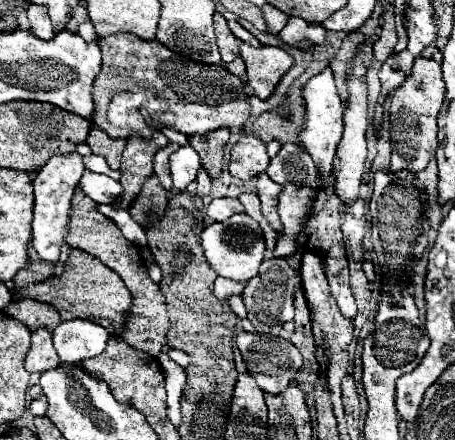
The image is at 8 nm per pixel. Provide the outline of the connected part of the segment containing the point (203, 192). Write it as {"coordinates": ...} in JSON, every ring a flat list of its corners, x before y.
{"coordinates":[[204,168,198,172,196,182,198,182,198,190,196,190,196,194,198,194,202,200,206,200,206,198,210,196,210,184,212,184,212,182,210,182,210,176,206,174]]}

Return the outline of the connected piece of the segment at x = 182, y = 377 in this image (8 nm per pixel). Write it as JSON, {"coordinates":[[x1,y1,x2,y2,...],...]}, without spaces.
{"coordinates":[[160,354,158,362,164,370,165,388,167,391,166,414,170,416,172,424,180,424,182,412,180,412,180,400,184,394,184,386,186,386,186,372,182,366,178,366,168,354]]}

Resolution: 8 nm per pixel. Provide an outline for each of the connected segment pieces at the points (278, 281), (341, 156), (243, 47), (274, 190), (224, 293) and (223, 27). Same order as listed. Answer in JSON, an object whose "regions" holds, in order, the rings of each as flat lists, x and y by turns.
{"regions":[[[270,258,270,260,262,260,260,264,260,274,256,278,252,278,244,292,244,304,248,308,248,320,254,324,256,332,268,332,278,336,278,332,282,330,282,324,290,322,294,318,294,290,296,284,300,282,298,272,288,264,286,258]],[[358,48,358,54,354,56,354,68,350,72,350,80,348,80,348,110,344,112,344,136,342,140,338,142,338,148,336,148,336,160,334,160,334,178,336,178,336,194,346,202,346,204,352,204,356,198,358,198,358,188,362,184,362,174,366,170,366,128,368,128,368,116,366,116,366,108,368,108,368,102,366,102,366,68,362,64,362,54,360,54,360,48]],[[240,42,240,58,246,62,248,84,260,100,266,100,278,80,292,66,292,56,280,46,260,46,252,48,246,42]],[[260,174,256,178,256,186,258,186,258,196,260,196,260,202,262,202,262,214,264,218,270,222,270,226,282,234,282,222,280,222,280,216,278,216,278,196,282,192,282,186,280,184,274,184,266,174]],[[216,278,214,282,214,296,218,300,228,300,230,296,236,296,240,294,244,288,244,284,238,284,238,282,232,282,232,280,226,280,226,278]],[[220,12,214,14,214,30,216,30,216,38,218,38,218,48,220,48,222,60,228,64,238,56,238,40,230,32,230,28,226,24,226,18]]]}

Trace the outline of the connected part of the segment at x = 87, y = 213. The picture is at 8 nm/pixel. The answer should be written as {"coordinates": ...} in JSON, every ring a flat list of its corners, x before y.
{"coordinates":[[76,188,74,198,72,198,72,208,70,208,70,236,68,244,72,248,80,248,84,252,88,252,90,256,102,260,108,268,112,268,116,274,122,276,124,284,128,286,128,290,134,296,134,304,132,304,132,312,130,318,126,320,126,332,122,334,122,338,136,348,142,348,144,352,150,352,150,356,158,356,166,344,166,332,168,332,168,312,166,312,166,300,158,288,158,284,154,284,148,276,148,268,140,256,140,248,132,242,128,242,124,238,124,234,120,232,118,226,114,226,114,222,110,218,106,218,104,214,98,212,96,204,82,194,80,188]]}

